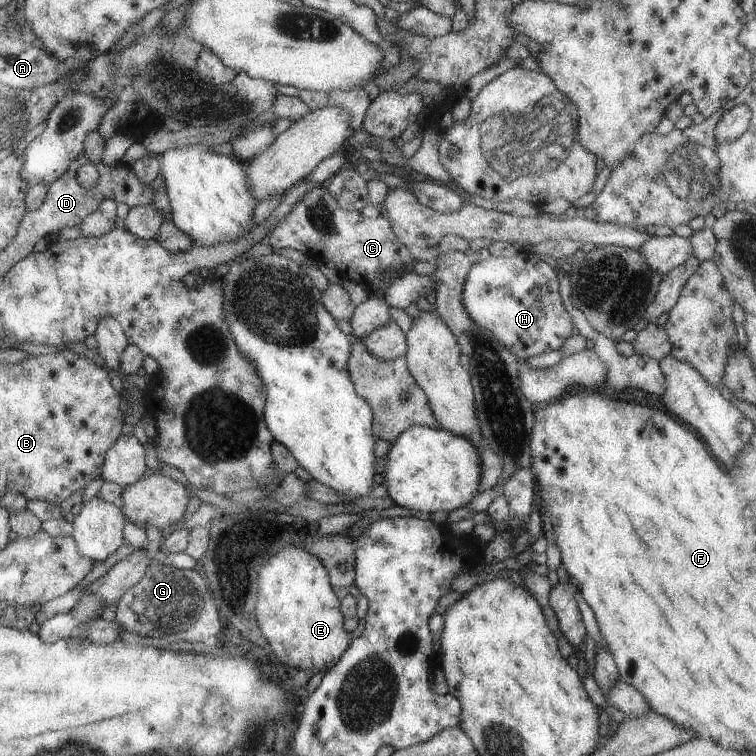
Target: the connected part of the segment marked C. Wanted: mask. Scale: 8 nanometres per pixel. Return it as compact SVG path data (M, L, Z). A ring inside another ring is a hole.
M312 185L306 190L297 204L272 228L269 243L273 249L293 248L293 250L299 250L307 257L313 258L316 262L331 262L341 277L361 283L370 294L377 295L383 294L386 286L396 277L392 274L392 277L381 279L381 272L400 268L401 274L404 264L416 261L408 251L409 249L392 231L391 221L388 219L388 212L383 204L373 206L368 202L361 210L348 211L336 203L325 185Z

